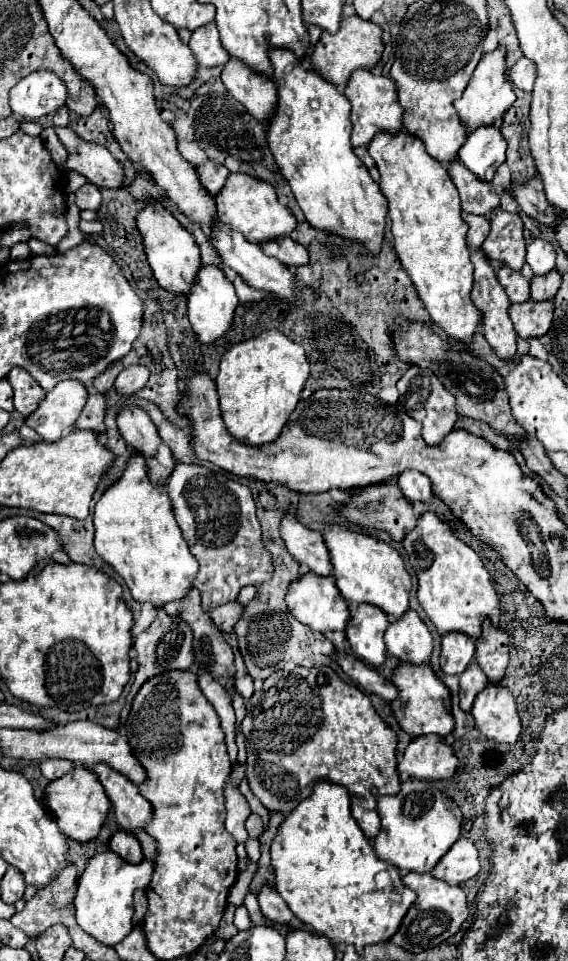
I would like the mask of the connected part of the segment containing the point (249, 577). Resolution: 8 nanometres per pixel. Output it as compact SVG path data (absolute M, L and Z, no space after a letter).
M176 464L166 484L166 492L182 536L200 564L194 586L200 590L204 612L236 600L244 586L258 586L272 578L272 556L262 546L260 522L256 518L254 498L248 486L234 480L226 482L222 476L204 466Z

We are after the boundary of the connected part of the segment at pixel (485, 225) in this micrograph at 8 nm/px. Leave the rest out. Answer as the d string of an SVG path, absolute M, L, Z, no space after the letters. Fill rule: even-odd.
M466 212L462 214L462 218L464 218L464 222L470 226L470 230L468 230L468 246L470 246L472 250L480 248L482 242L486 240L488 232L490 232L490 222L488 222L488 218L486 218L486 216L466 214Z

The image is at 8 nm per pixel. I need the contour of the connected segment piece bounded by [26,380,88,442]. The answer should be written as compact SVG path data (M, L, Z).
M58 382L56 388L50 390L40 402L38 410L26 418L26 424L34 428L46 442L56 442L62 438L62 432L78 420L86 398L88 392L82 382Z

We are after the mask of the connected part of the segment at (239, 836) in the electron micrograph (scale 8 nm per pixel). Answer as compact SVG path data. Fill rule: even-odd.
M230 780L226 784L226 830L236 838L236 842L246 842L248 834L244 828L246 818L252 814L248 800L242 796L240 790L234 790L234 786L230 786Z

